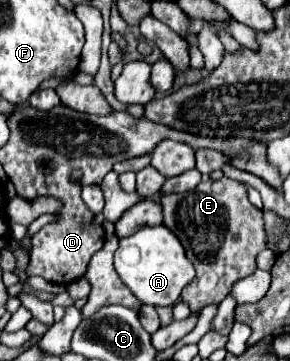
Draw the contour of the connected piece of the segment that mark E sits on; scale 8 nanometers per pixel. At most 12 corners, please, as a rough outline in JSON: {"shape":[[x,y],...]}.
{"shape":[[203,181],[161,199],[195,279],[191,311],[257,269],[263,213],[243,183]]}

